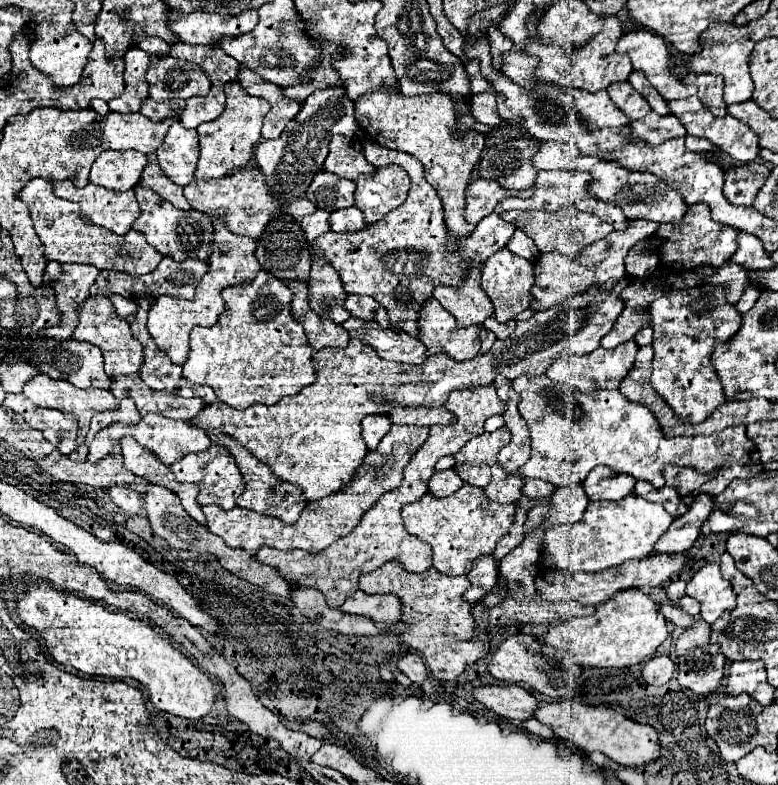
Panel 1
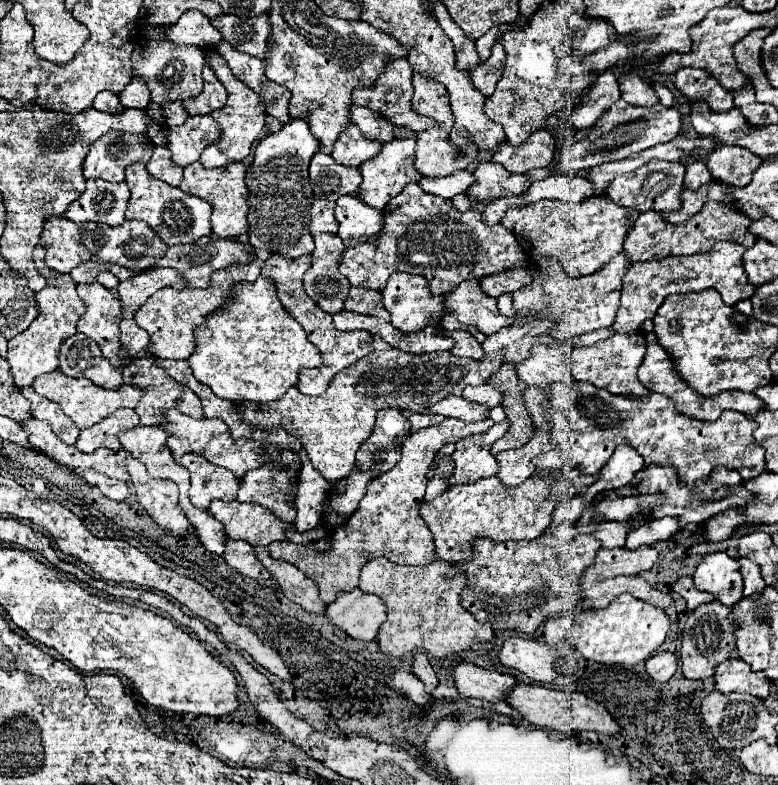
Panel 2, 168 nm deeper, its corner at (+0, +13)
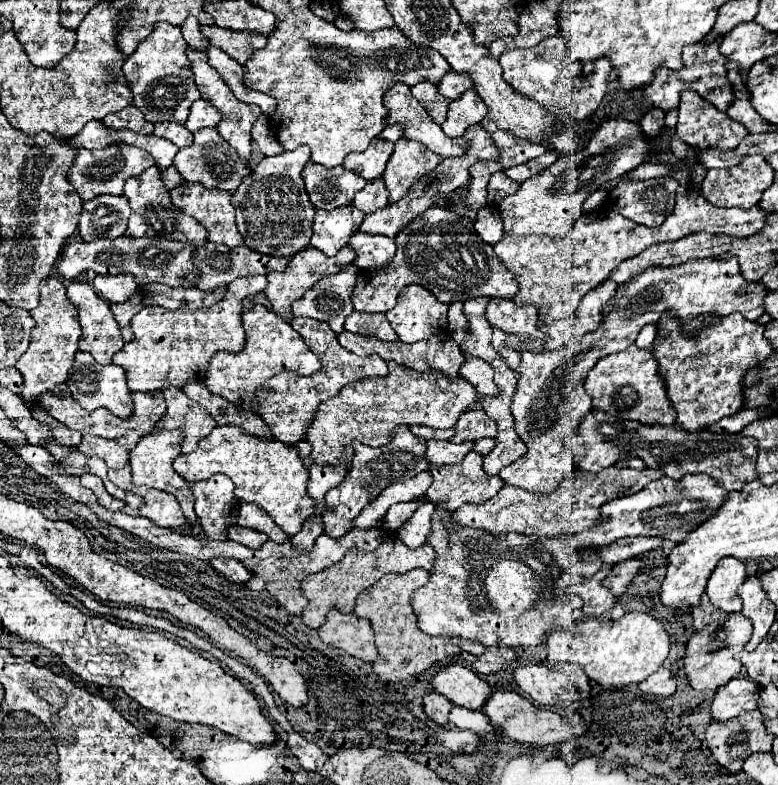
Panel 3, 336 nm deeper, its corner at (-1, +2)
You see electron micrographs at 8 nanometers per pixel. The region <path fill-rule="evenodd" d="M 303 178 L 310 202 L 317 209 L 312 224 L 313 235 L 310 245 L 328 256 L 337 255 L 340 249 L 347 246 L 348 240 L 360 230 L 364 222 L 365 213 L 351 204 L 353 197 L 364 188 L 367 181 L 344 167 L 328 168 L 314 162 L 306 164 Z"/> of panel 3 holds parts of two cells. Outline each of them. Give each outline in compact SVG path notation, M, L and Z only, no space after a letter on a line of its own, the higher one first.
M314 162L306 164L303 178L310 202L317 210L334 210L352 204L353 197L367 183L344 167L328 168Z
M348 204L334 210L318 209L312 224L310 245L328 256L337 255L348 240L360 230L365 213Z

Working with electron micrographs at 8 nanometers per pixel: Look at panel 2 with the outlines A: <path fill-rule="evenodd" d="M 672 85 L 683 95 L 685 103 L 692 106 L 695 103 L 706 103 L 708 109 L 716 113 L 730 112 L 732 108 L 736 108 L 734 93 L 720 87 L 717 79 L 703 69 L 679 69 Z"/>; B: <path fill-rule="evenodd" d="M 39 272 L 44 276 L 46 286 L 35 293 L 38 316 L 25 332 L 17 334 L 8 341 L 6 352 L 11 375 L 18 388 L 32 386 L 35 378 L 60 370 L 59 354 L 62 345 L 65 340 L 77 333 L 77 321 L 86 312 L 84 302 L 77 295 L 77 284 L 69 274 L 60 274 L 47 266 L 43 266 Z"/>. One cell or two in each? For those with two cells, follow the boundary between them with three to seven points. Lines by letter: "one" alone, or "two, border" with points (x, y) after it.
A: one
B: one

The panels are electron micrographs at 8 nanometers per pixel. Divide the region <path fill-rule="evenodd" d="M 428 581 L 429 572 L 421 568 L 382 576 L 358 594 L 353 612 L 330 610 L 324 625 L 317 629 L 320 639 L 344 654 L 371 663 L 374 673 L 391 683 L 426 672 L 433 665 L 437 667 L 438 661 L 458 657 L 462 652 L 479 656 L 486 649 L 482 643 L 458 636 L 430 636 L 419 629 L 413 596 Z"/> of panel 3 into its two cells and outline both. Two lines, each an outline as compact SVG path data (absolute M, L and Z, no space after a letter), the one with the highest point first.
M416 568L408 573L390 573L382 576L371 587L358 594L353 613L359 618L369 619L375 633L377 658L372 663L373 670L384 682L396 683L422 672L426 672L438 661L448 657L458 657L462 652L479 656L486 646L472 639L458 636L430 636L418 627L413 609L413 596L417 589L429 581L429 572Z
M331 609L324 625L317 629L322 642L361 661L373 663L377 658L375 633L369 619Z

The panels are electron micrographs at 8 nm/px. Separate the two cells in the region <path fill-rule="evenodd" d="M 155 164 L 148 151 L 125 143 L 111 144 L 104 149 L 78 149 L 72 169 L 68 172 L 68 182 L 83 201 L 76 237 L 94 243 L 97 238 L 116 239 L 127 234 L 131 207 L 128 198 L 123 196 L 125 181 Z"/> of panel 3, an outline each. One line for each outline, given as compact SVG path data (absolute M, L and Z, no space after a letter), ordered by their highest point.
M125 143L111 144L104 149L78 149L72 169L68 172L68 182L74 187L83 202L104 194L120 196L123 195L126 179L140 175L155 164L156 161L148 151Z
M98 195L83 202L76 237L94 243L97 238L116 239L127 234L131 207L123 195Z

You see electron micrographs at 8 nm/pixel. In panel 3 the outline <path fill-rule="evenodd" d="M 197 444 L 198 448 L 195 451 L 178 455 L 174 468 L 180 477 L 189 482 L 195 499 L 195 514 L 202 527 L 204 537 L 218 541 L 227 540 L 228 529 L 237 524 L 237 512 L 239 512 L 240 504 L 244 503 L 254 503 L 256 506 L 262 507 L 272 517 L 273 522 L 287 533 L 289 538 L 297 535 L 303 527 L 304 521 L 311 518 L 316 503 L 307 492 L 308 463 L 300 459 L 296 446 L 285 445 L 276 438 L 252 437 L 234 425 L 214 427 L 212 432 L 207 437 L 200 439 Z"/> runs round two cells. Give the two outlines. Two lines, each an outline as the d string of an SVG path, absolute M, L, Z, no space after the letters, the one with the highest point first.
M234 425L214 427L212 432L207 437L200 439L200 442L197 444L198 448L195 451L178 455L174 465L175 471L185 481L200 481L216 474L228 476L234 482L237 502L241 504L254 503L256 506L262 507L272 517L273 522L287 533L289 538L297 535L301 527L303 527L304 521L311 518L312 513L315 511L316 503L307 492L309 479L308 463L300 459L296 446L285 445L285 443L276 440L276 438L260 439L259 437L252 437Z
M216 474L208 479L189 482L194 494L197 518L204 537L227 540L230 526L237 524L240 502L235 499L235 485L228 476Z

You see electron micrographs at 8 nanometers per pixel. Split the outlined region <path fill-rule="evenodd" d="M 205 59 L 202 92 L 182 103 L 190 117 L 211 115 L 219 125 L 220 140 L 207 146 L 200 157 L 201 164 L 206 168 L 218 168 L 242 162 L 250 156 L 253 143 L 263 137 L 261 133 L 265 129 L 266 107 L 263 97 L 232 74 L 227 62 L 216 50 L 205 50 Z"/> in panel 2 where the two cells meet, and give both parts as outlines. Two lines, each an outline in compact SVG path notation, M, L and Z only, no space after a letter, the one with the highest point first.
M205 50L205 59L208 68L214 72L219 83L223 84L227 94L227 102L223 108L211 112L221 130L220 140L216 144L211 144L203 150L200 162L206 168L218 168L227 166L235 162L242 162L250 156L251 148L257 139L261 139L262 132L265 129L266 107L263 97L251 91L251 88L243 84L241 80L231 73L227 62L216 50Z
M207 63L203 67L202 77L204 80L202 92L191 99L182 101L190 117L211 115L211 112L223 108L227 102L228 94L223 84L219 83Z

